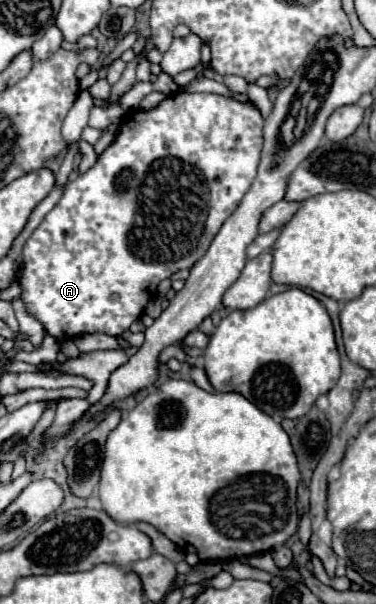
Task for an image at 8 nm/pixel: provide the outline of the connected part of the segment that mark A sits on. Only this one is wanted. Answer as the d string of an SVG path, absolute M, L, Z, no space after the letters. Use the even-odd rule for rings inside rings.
M181 91L171 97L167 97L163 103L159 103L155 109L149 111L133 111L127 115L119 127L117 139L97 157L97 163L87 171L77 175L73 181L67 183L65 193L61 201L49 211L43 219L43 223L31 233L23 247L23 259L25 259L25 269L23 269L23 295L21 299L25 301L27 309L31 315L35 315L45 331L49 331L55 339L71 339L81 333L97 333L103 331L107 335L121 335L123 331L129 329L129 325L141 317L143 307L147 305L149 299L153 299L157 285L171 277L179 269L191 269L191 265L205 255L209 249L213 237L217 235L219 227L225 223L225 219L237 209L239 201L243 195L249 191L257 165L259 165L259 153L263 145L263 119L259 115L259 109L253 103L239 103L215 93L189 93Z

